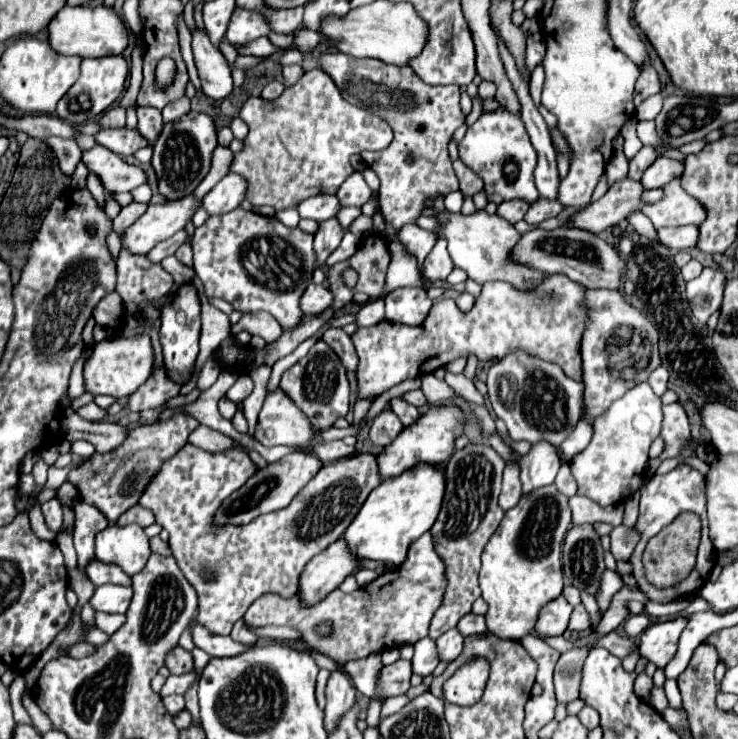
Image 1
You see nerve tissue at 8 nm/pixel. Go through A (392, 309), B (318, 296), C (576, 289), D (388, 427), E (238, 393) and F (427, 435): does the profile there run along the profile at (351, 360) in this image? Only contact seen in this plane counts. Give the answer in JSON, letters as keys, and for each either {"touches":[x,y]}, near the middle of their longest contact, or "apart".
{"A":"apart","B":"apart","C":{"touches":[356,352]},"D":"apart","E":"apart","F":"apart"}

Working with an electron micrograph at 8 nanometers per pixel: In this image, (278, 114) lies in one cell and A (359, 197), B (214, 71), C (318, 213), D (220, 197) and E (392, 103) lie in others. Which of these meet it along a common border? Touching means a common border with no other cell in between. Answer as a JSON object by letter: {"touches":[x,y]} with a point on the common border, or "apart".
{"A":{"touches":[343,182]},"B":"apart","C":{"touches":[314,195]},"D":{"touches":[245,179]},"E":{"touches":[362,108]}}

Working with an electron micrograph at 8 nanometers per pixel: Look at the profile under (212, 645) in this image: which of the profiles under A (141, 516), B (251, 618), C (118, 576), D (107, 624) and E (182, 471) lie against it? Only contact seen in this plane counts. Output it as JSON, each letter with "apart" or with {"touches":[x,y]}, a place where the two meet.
{"A":"apart","B":"apart","C":"apart","D":"apart","E":{"touches":[211,631]}}

